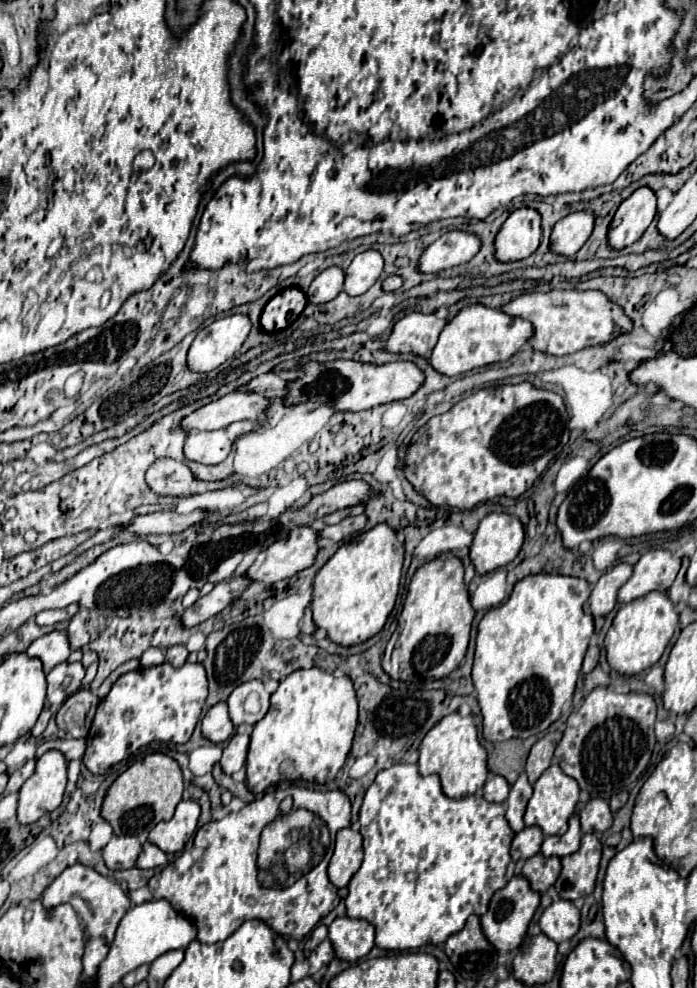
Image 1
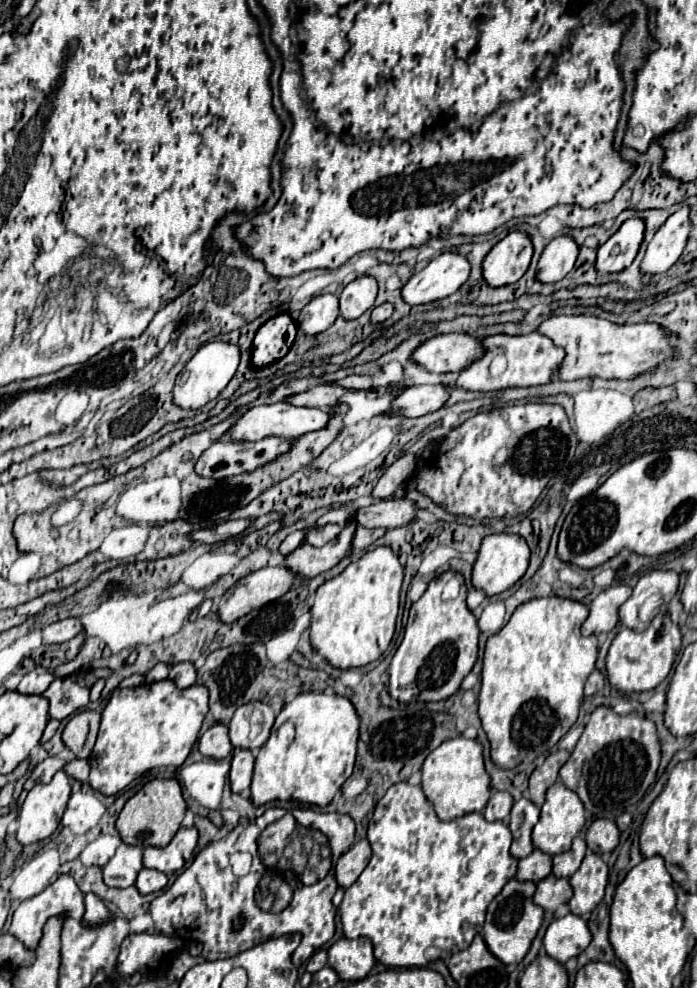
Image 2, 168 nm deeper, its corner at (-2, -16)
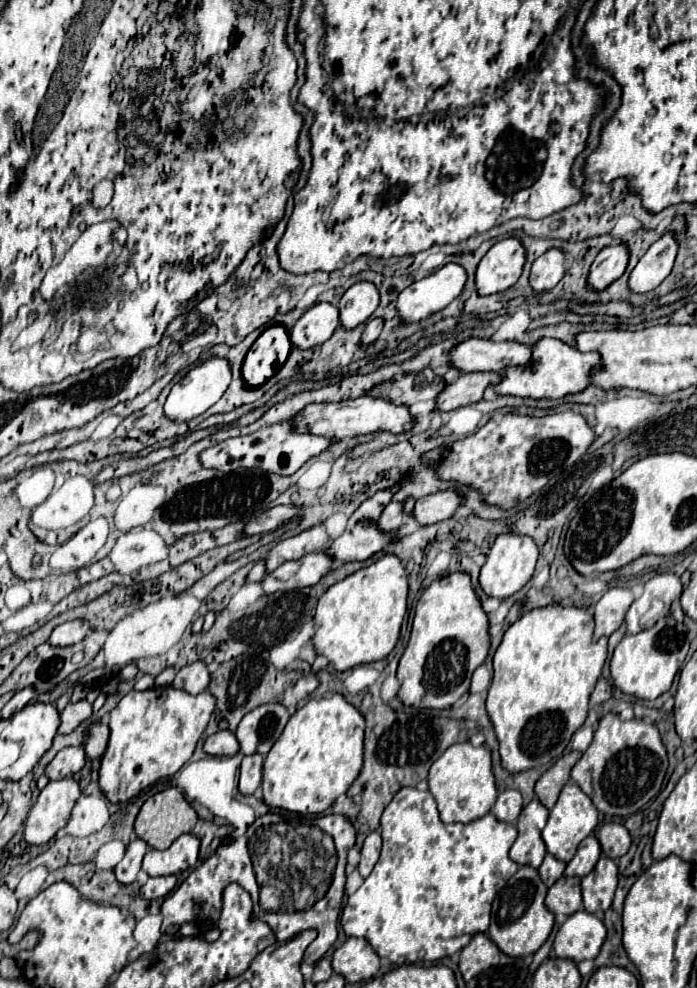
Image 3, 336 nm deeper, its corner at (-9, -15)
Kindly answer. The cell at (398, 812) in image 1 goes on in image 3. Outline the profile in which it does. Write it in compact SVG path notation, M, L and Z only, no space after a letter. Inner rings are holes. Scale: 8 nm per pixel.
M401 787L381 815L381 837L383 837L383 849L381 849L381 857L379 857L375 869L363 881L363 885L353 895L349 895L347 905L343 909L341 927L343 927L347 937L365 937L371 943L371 947L377 951L377 955L387 957L393 965L413 965L413 963L431 963L431 961L437 961L437 959L443 959L443 957L451 957L453 953L461 951L473 939L473 935L487 931L489 919L491 919L491 903L497 897L497 891L501 887L505 887L509 877L519 869L519 865L513 863L513 859L509 857L509 847L517 839L515 825L503 823L491 813L487 813L485 817L475 819L471 823L443 823L439 819L437 803L435 803L435 799L429 791L419 791L417 787Z

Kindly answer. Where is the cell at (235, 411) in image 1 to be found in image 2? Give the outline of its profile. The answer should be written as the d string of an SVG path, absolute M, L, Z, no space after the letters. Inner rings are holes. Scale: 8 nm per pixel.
M278 402L278 404L268 404L268 406L254 406L252 410L248 410L238 424L226 432L226 438L232 440L262 440L268 436L282 436L282 438L290 438L296 440L308 432L314 430L322 430L328 426L332 418L332 412L320 410L320 408L300 408L300 406L292 406L286 402Z

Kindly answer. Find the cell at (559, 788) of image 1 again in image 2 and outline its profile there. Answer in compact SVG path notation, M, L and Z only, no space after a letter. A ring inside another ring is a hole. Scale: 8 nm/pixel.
M556 782L546 794L540 822L534 826L534 846L550 856L562 854L570 850L572 838L582 830L584 822L584 804L578 794Z

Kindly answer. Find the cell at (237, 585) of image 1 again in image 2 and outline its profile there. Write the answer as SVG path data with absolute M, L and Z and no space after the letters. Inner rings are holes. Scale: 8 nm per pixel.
M286 566L260 568L238 580L222 596L218 616L222 622L234 622L254 608L282 598L294 584L298 584L298 576Z

